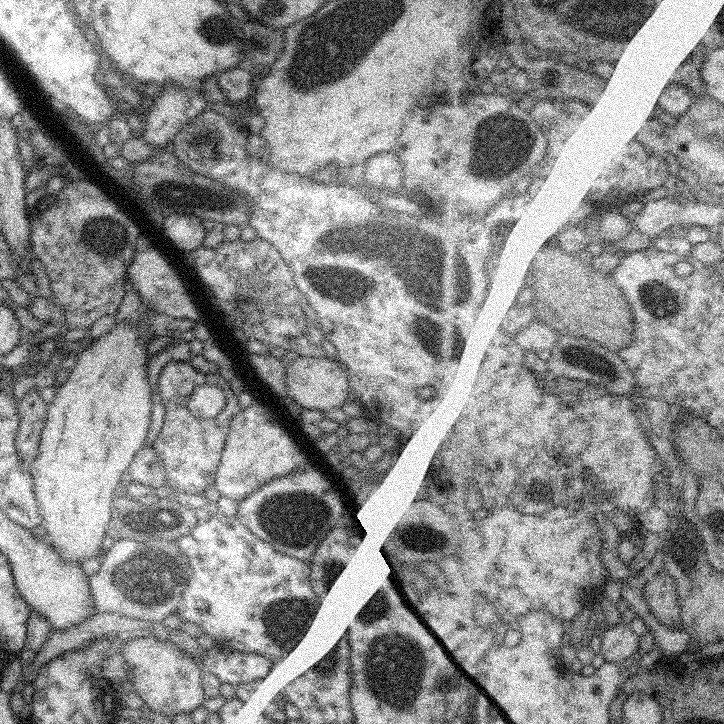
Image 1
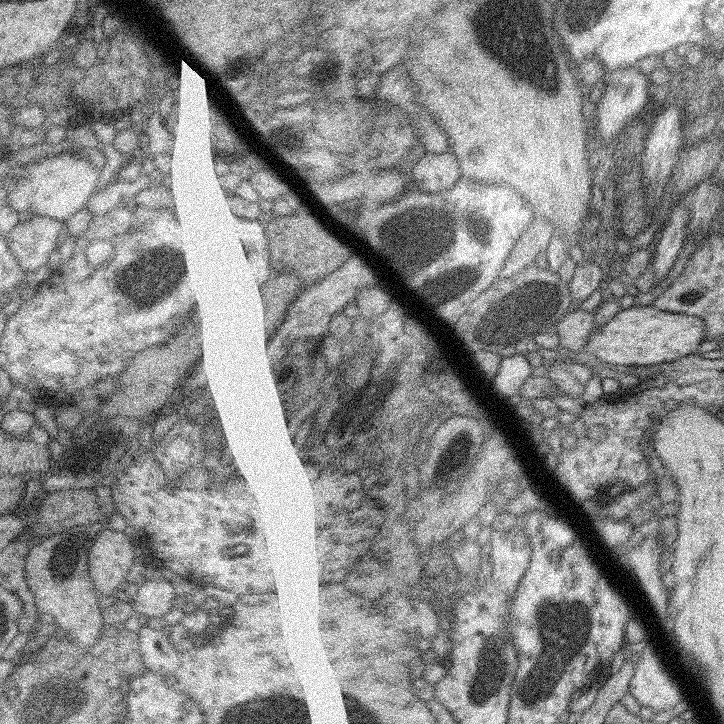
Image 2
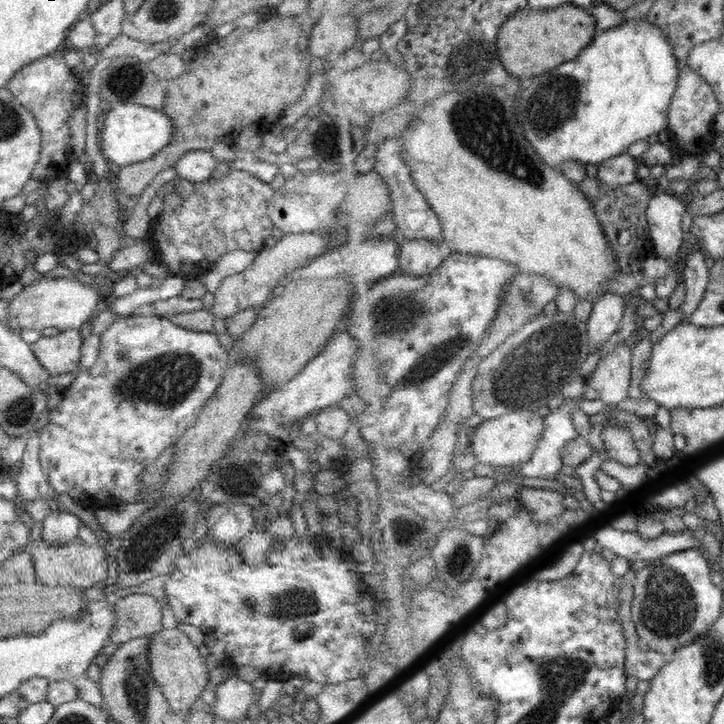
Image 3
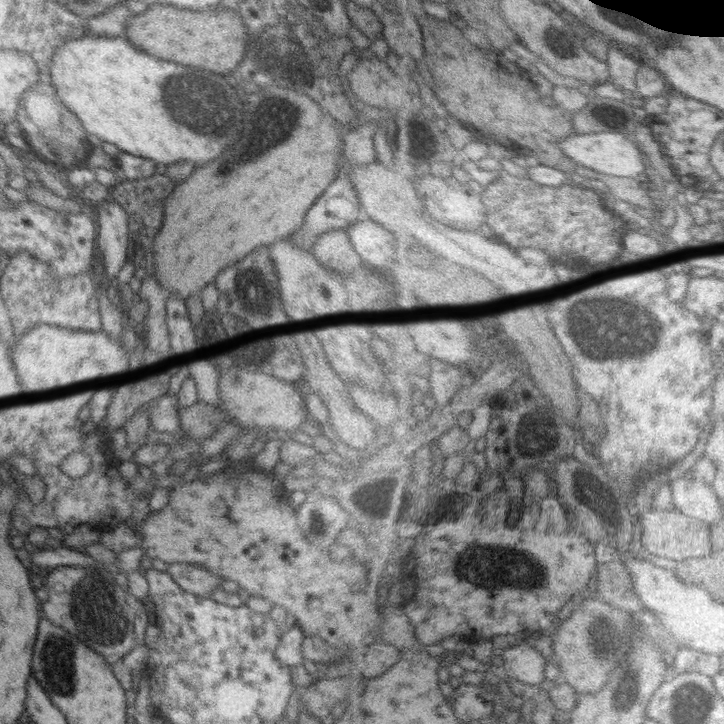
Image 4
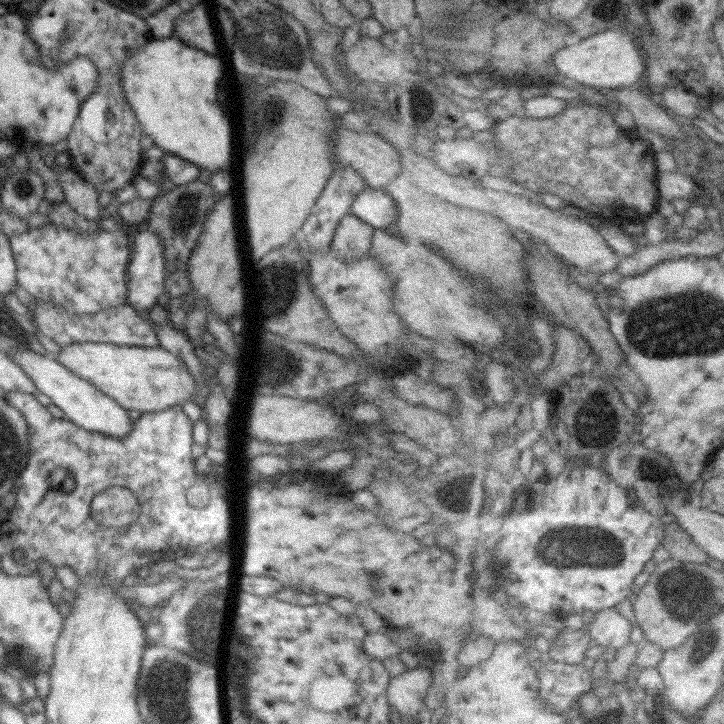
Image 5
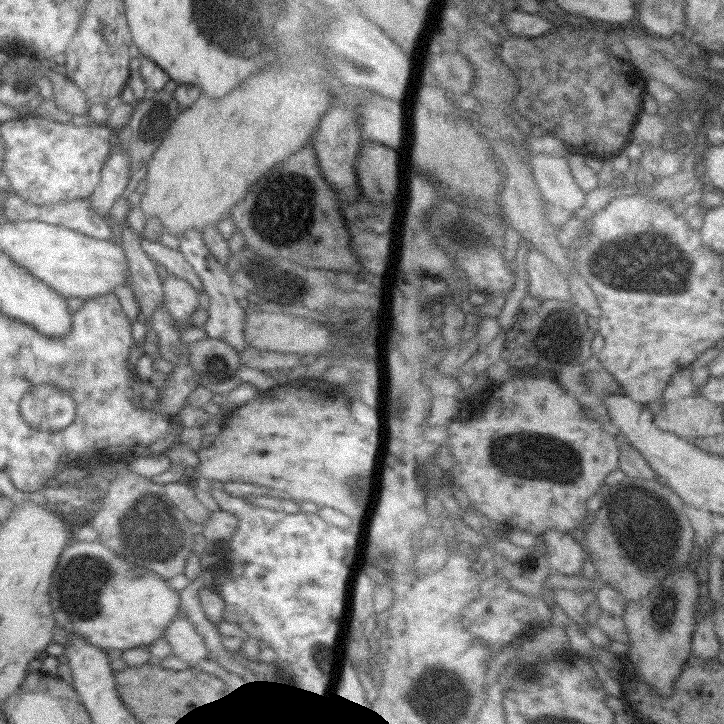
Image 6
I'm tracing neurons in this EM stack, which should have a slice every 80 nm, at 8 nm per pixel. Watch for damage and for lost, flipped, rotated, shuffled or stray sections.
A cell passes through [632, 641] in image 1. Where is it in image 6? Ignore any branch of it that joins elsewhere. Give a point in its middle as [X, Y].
[565, 555]

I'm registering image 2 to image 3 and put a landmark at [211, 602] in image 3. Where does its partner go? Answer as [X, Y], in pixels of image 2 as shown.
[150, 511]

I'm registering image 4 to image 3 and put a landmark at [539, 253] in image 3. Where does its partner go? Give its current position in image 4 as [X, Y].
[225, 236]

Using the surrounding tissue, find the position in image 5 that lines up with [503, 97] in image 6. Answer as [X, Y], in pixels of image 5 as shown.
[514, 176]

